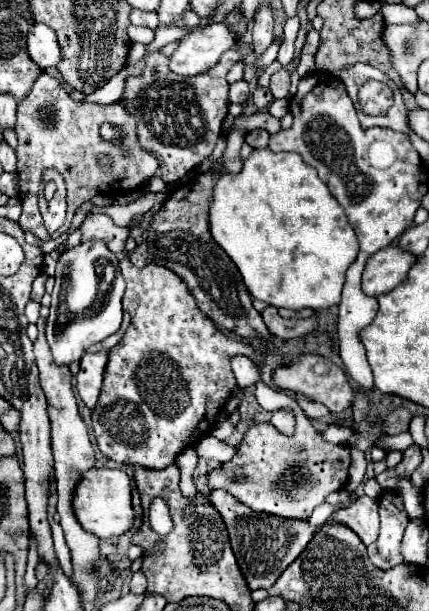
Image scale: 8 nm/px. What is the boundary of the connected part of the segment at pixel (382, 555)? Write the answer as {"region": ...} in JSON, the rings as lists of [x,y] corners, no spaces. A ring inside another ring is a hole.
{"region":[[[394,489],[380,493],[378,507],[380,507],[380,537],[376,543],[368,547],[368,557],[374,567],[388,571],[404,561],[400,555],[400,541],[402,531],[406,529],[410,519],[403,504],[402,493]]]}

